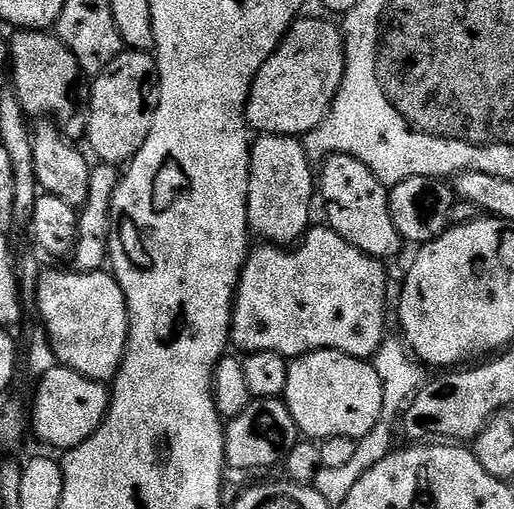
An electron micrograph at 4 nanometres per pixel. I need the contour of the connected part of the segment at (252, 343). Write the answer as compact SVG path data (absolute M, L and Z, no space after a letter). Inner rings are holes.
M311 227L306 230L305 238L293 247L279 247L269 243L262 243L251 248L247 259L246 266L242 268L242 282L238 285L238 296L234 299L234 321L230 324L230 335L232 338L233 348L242 349L243 354L259 353L260 351L272 351L279 353L280 356L287 359L303 357L305 353L315 353L321 349L339 349L342 353L347 353L353 357L363 359L373 358L377 353L383 341L387 340L386 333L386 269L381 260L376 257L370 257L364 251L352 247L342 236L329 227Z

